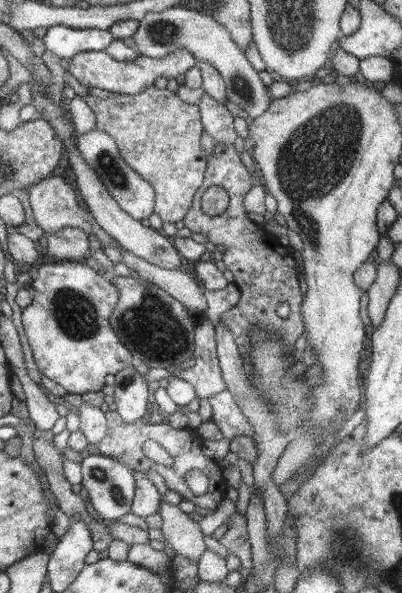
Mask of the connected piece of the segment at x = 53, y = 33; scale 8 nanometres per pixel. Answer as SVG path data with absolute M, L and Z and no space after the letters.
M67 26L48 28L44 38L48 50L63 58L64 63L73 60L79 52L106 51L116 40L112 31Z

